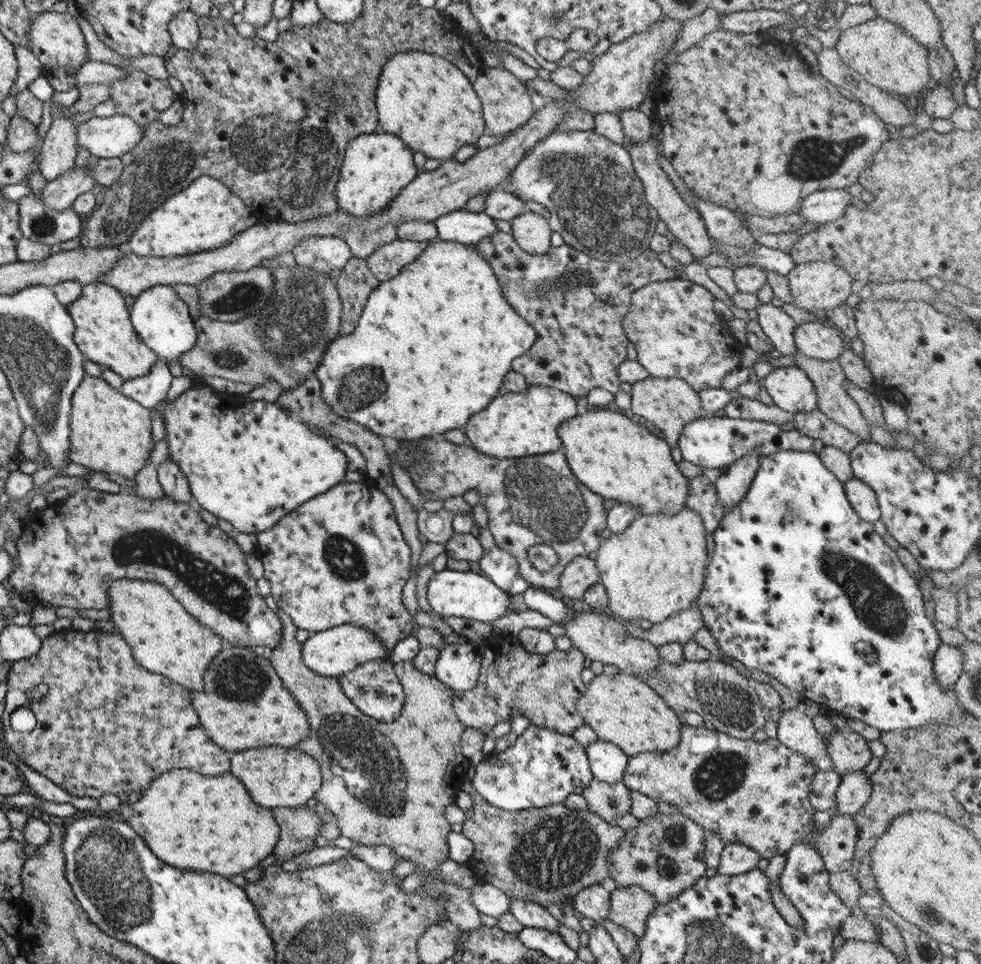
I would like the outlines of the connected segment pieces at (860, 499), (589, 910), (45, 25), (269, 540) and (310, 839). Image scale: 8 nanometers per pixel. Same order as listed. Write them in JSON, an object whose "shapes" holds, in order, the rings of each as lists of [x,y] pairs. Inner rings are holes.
{"shapes":[[[[852,477],[843,483],[844,494],[855,515],[864,522],[879,520],[880,512],[874,493],[859,480]]],[[[591,884],[577,892],[570,904],[583,917],[601,921],[610,909],[610,893],[601,884]]],[[[46,11],[32,16],[27,40],[29,41],[29,50],[41,63],[44,70],[48,71],[57,66],[77,70],[87,62],[85,39],[83,39],[77,22],[67,13],[58,14]]],[[[341,482],[335,484],[330,490],[323,492],[313,498],[309,498],[307,502],[303,502],[291,512],[287,512],[275,525],[270,529],[264,530],[256,535],[255,553],[263,566],[262,581],[268,582],[271,586],[269,595],[275,600],[279,610],[283,610],[284,614],[289,616],[292,624],[301,630],[307,630],[310,634],[321,630],[329,629],[333,626],[353,625],[362,626],[366,630],[370,630],[374,634],[376,640],[382,642],[382,646],[386,650],[393,650],[393,647],[399,640],[403,640],[405,636],[409,636],[411,632],[411,615],[407,613],[407,609],[402,603],[402,588],[406,580],[410,577],[410,549],[402,538],[402,532],[396,524],[396,519],[389,503],[379,490],[369,488],[362,482]]],[[[303,804],[293,808],[272,808],[270,811],[279,827],[278,839],[272,850],[275,858],[288,861],[311,850],[323,824],[313,807]]]]}

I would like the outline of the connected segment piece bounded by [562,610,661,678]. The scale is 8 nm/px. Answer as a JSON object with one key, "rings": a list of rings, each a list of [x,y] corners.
{"rings":[[[599,611],[592,613],[571,612],[571,618],[563,622],[564,635],[570,640],[573,649],[580,650],[587,662],[595,660],[601,664],[612,664],[619,672],[639,676],[641,678],[647,673],[652,673],[661,661],[658,658],[656,646],[641,638],[630,635],[623,628],[623,621],[616,617],[606,616]]]}

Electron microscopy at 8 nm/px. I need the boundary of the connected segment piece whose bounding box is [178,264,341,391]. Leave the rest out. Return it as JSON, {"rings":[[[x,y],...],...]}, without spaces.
{"rings":[[[279,266],[269,269],[275,294],[255,314],[235,322],[221,322],[209,317],[192,319],[195,342],[178,360],[192,376],[209,379],[214,376],[238,383],[263,386],[267,378],[290,391],[296,382],[311,377],[326,346],[340,332],[341,305],[329,273],[311,270],[309,266]]]}

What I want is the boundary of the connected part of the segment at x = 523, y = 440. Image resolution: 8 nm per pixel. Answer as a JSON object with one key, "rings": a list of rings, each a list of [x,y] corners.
{"rings":[[[528,386],[525,390],[494,396],[483,410],[469,417],[463,432],[469,446],[477,452],[495,458],[513,458],[545,454],[561,448],[555,428],[563,420],[573,418],[576,399],[549,386]]]}

